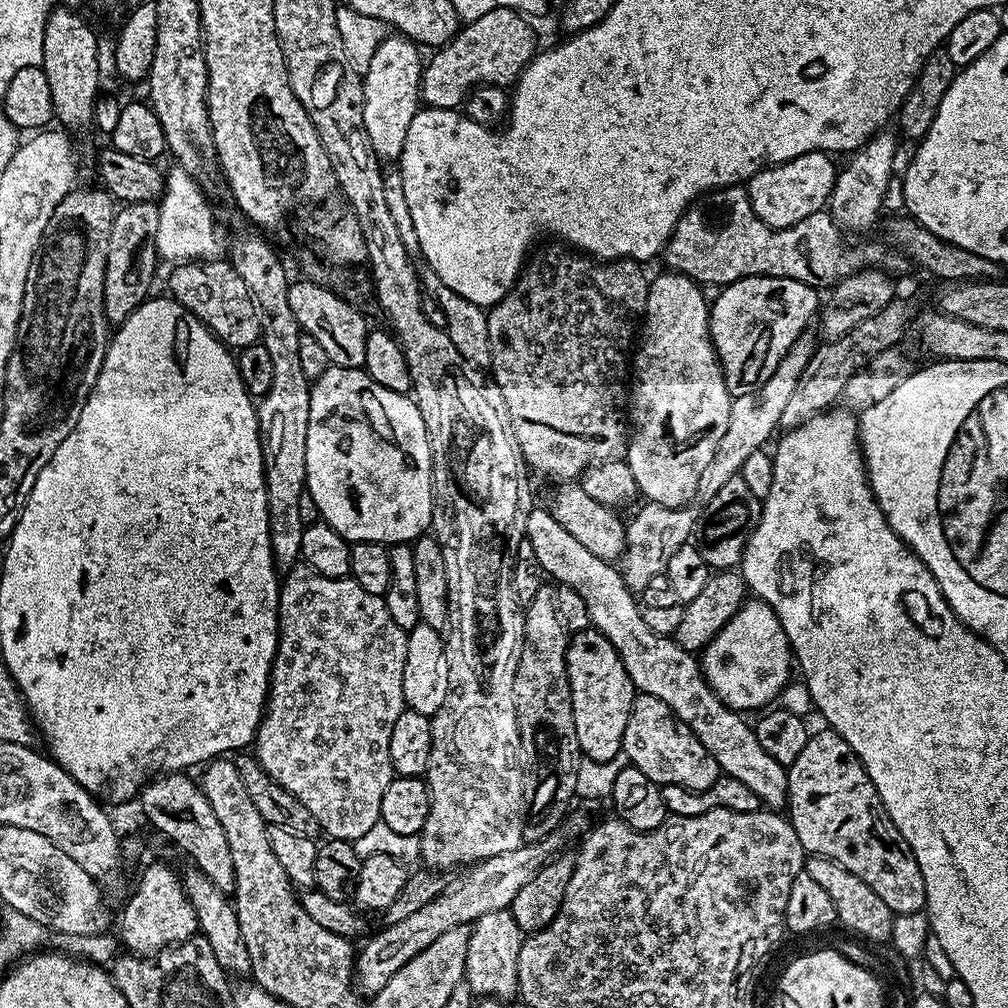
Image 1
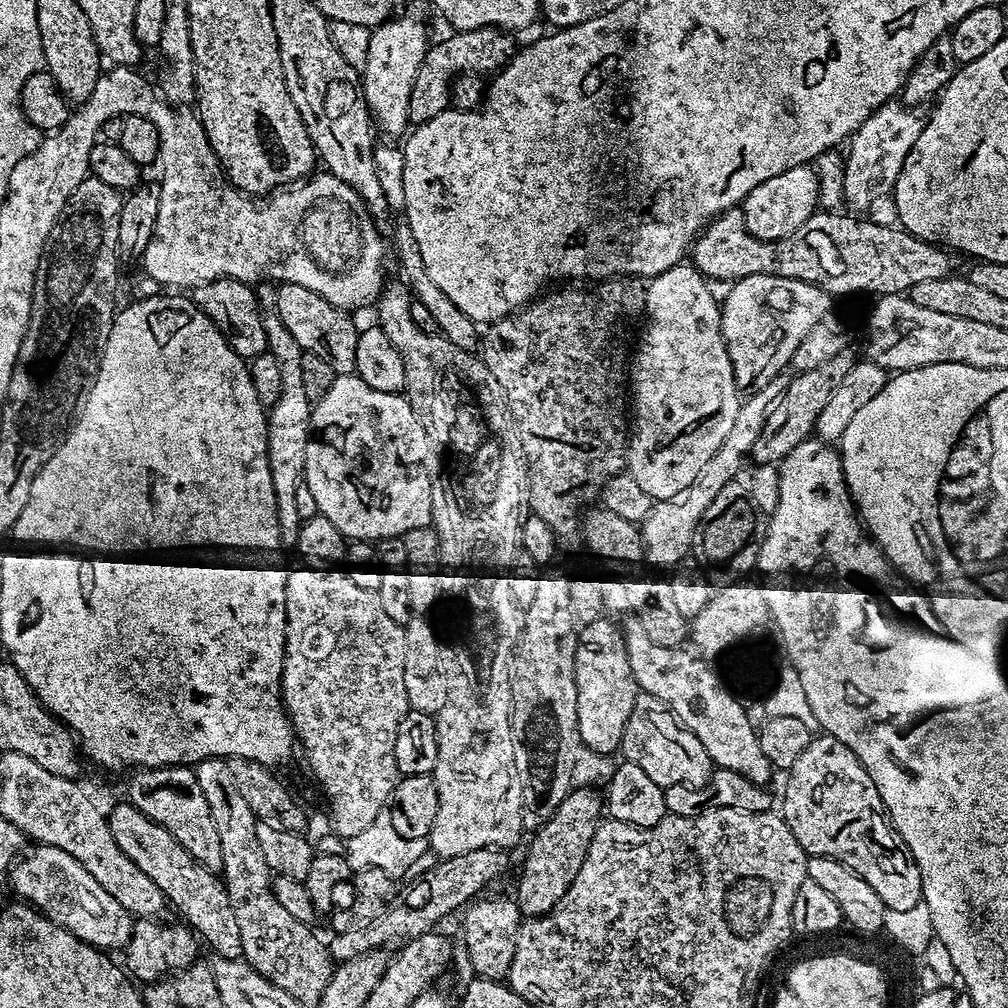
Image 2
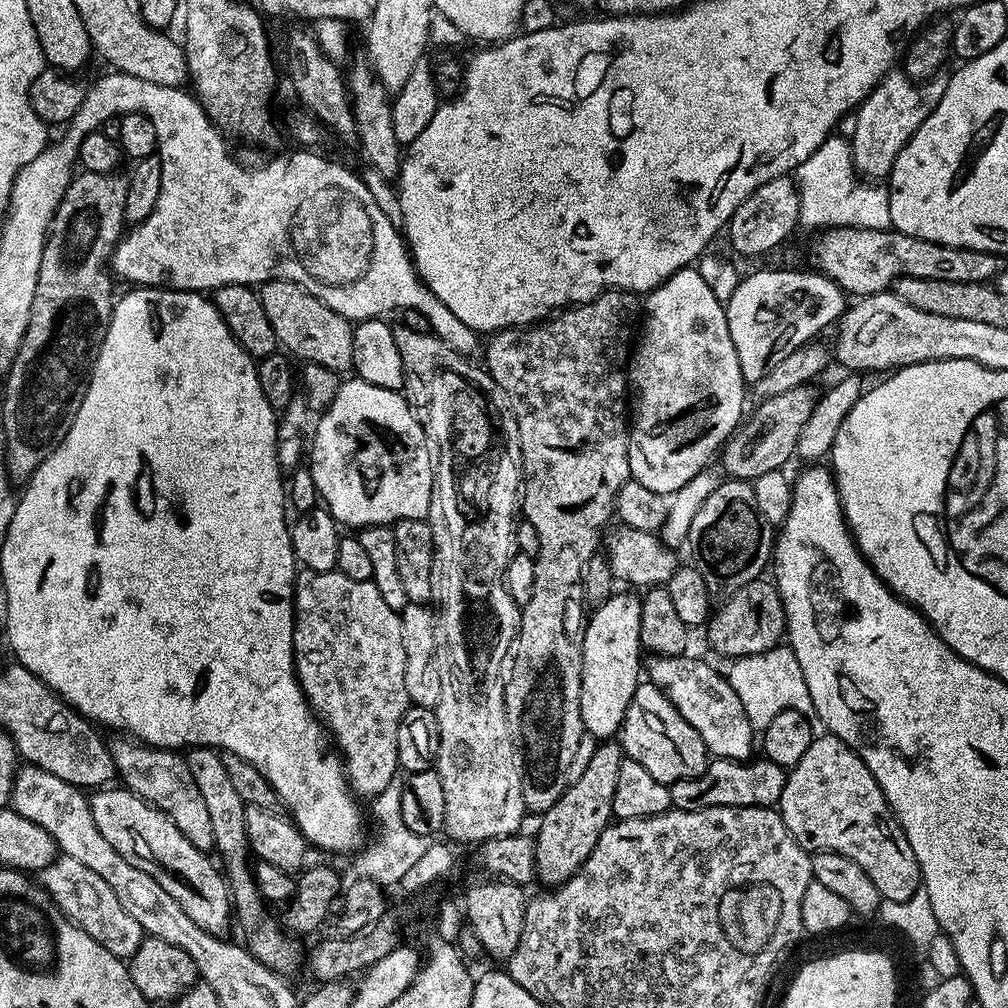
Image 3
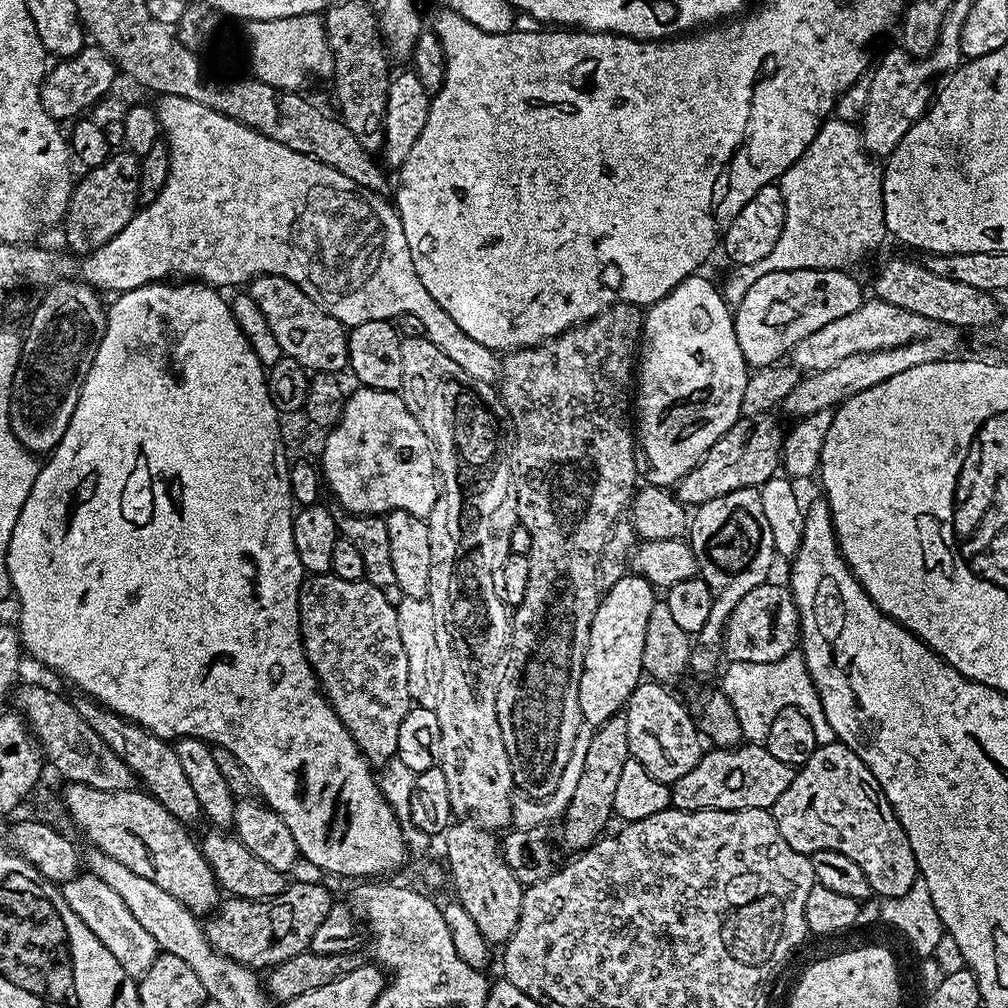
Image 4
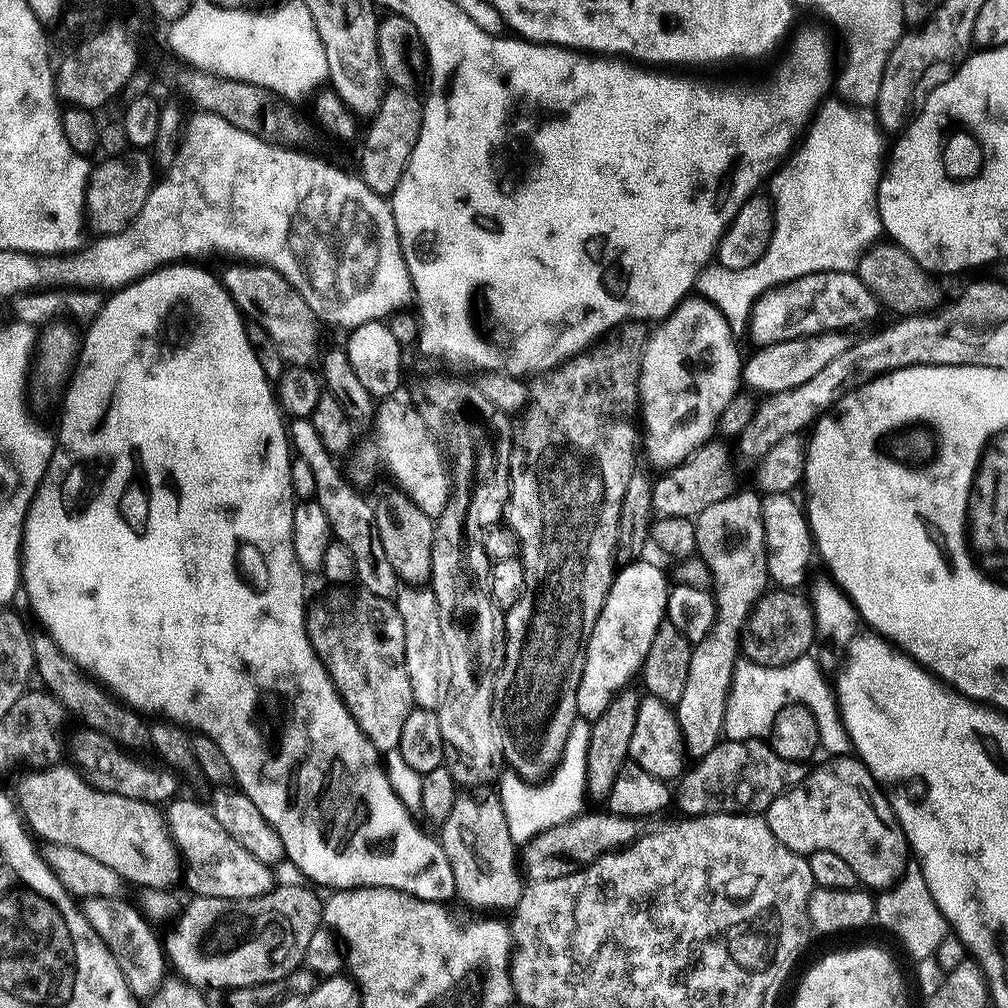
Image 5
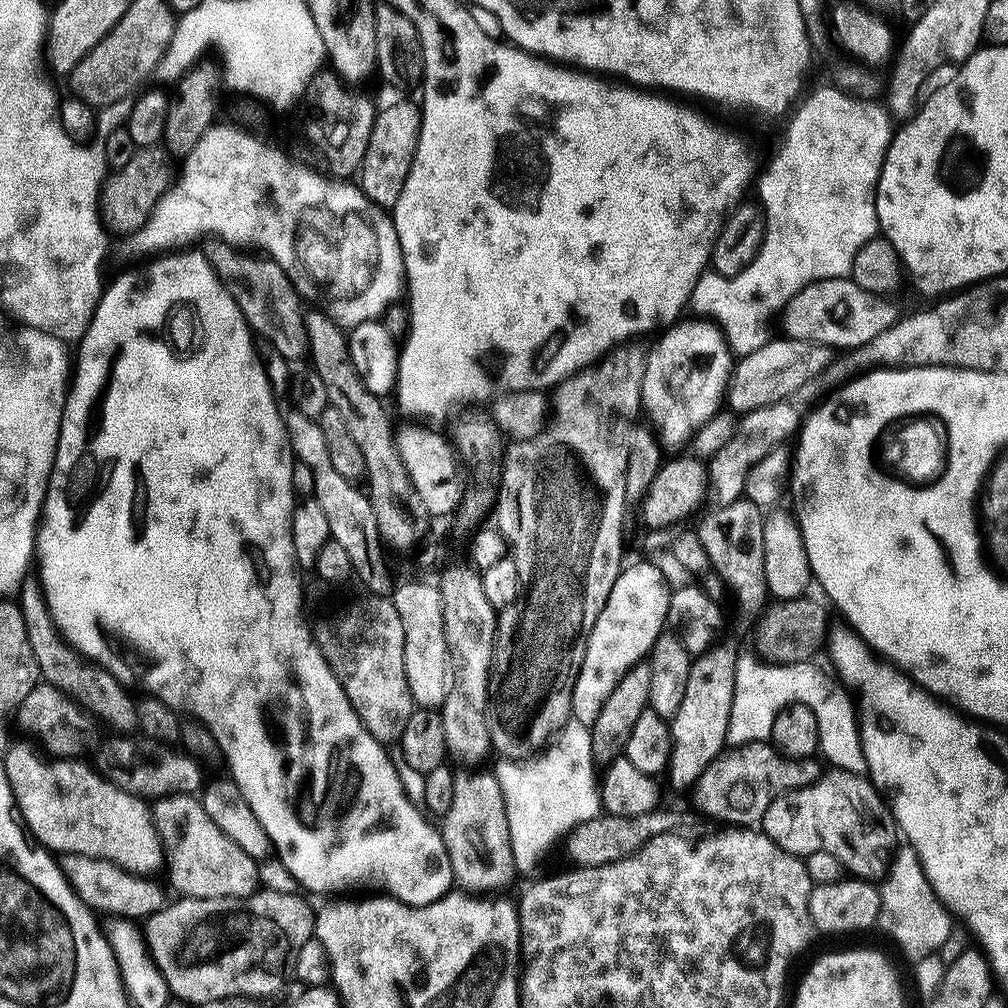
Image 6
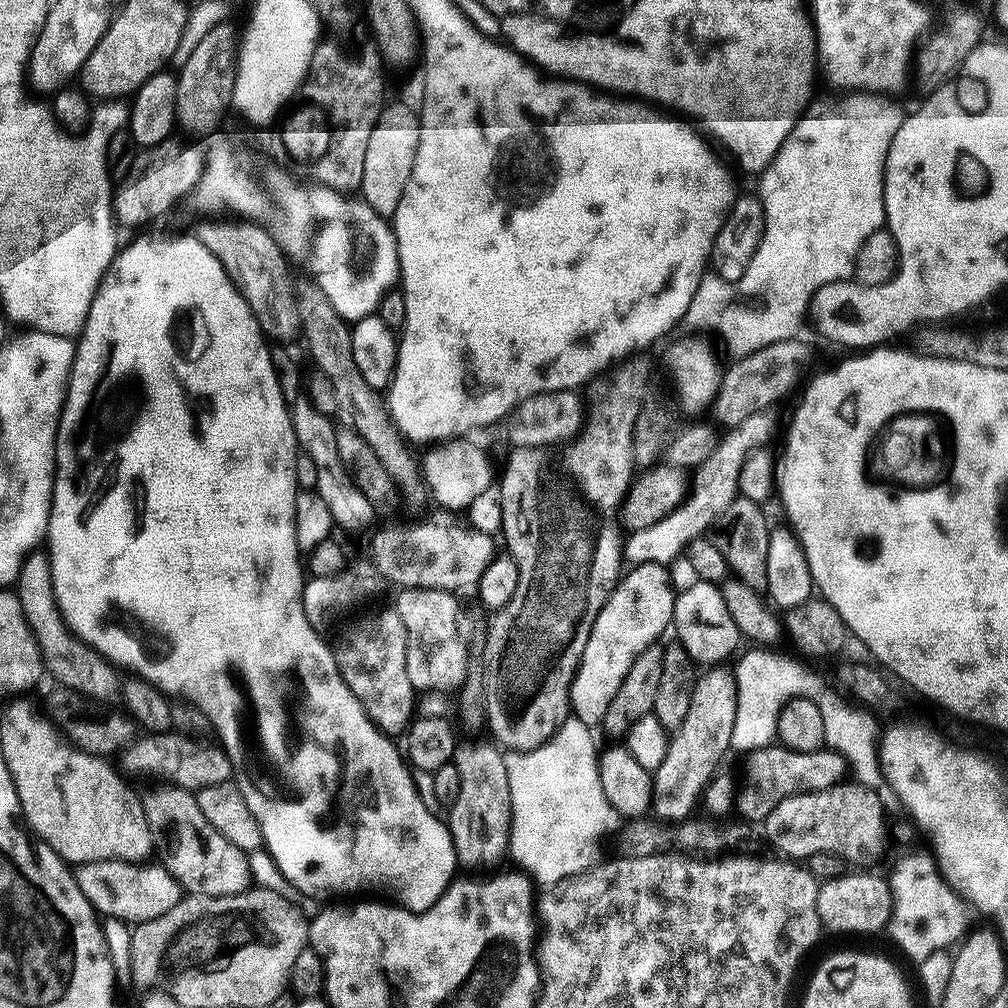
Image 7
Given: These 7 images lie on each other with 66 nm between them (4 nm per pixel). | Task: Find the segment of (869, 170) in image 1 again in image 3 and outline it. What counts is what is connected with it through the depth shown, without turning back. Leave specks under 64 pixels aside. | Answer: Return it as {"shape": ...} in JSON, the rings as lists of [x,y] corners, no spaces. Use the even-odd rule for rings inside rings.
{"shape":[[[903,70],[888,72],[876,83],[871,94],[855,109],[856,125],[850,135],[852,161],[861,177],[880,182],[891,174],[898,154],[907,149],[908,140],[916,133],[918,126],[922,126],[938,102],[942,102],[947,85],[947,75],[917,82]]]}

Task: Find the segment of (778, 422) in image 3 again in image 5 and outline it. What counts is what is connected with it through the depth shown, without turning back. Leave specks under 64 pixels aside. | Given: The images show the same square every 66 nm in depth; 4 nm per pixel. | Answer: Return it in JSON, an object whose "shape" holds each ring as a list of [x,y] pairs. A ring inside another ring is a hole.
{"shape":[[[709,442],[696,449],[688,459],[669,468],[663,473],[661,480],[652,485],[652,504],[657,513],[663,517],[686,516],[695,518],[700,512],[714,502],[722,502],[722,498],[732,495],[732,468],[728,465],[728,452],[720,444]]]}

